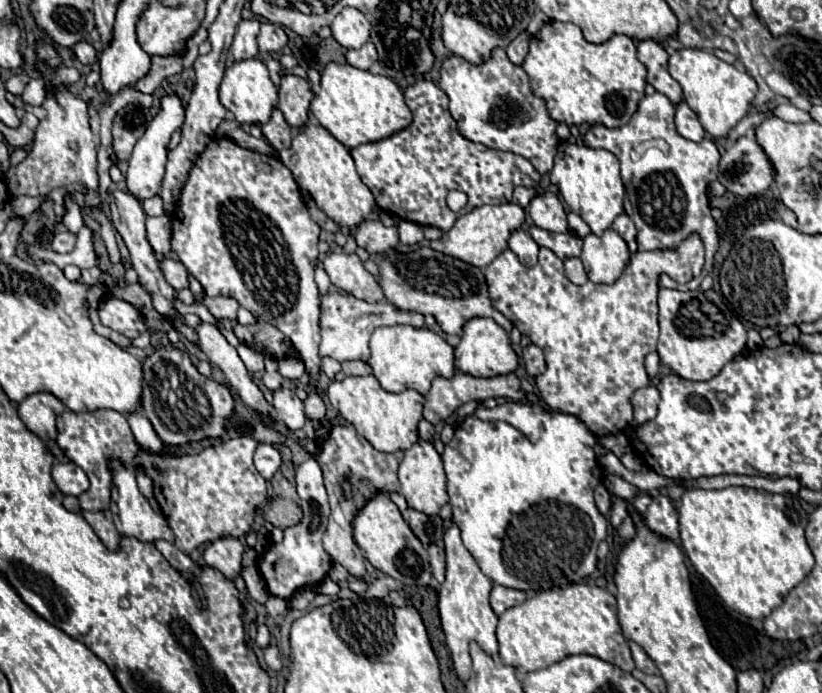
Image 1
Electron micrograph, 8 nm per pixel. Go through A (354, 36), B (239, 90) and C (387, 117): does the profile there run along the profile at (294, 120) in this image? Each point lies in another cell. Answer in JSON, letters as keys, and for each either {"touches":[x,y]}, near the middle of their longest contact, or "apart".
{"A":"apart","B":{"touches":[277,97]},"C":{"touches":[310,104]}}

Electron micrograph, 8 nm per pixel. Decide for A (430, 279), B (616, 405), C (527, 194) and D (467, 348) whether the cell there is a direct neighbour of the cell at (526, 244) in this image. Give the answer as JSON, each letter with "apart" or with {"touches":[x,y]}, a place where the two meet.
{"A":"apart","B":{"touches":[520,260]},"C":"apart","D":"apart"}

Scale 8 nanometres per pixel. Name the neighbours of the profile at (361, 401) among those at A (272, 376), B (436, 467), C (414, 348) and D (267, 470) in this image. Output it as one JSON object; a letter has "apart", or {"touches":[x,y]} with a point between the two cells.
{"A":"apart","B":{"touches":[411,444]},"C":{"touches":[395,392]},"D":"apart"}

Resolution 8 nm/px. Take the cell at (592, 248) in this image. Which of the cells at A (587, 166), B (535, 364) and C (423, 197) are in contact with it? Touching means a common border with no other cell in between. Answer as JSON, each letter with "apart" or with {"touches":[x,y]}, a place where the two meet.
{"A":{"touches":[602,233]},"B":"apart","C":"apart"}

